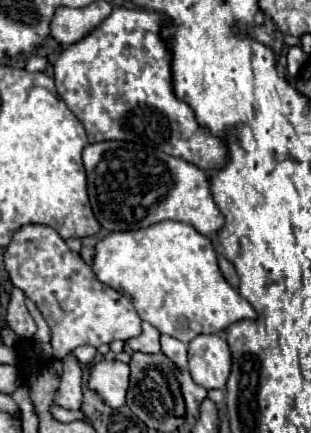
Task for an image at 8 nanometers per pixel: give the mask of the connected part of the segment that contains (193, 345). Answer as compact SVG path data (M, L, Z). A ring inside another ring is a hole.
M198 335L188 345L188 367L192 379L204 389L226 389L232 353L222 335Z

